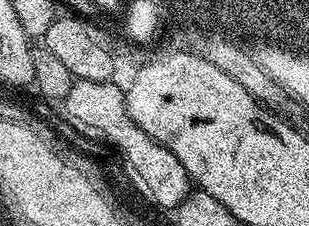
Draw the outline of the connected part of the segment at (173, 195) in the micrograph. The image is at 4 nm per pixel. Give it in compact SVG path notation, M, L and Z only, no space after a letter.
M73 79L70 94L62 101L64 116L68 124L76 132L81 132L88 140L105 140L120 155L124 163L124 172L136 192L144 200L149 200L160 210L179 208L181 202L193 191L194 184L190 179L186 166L178 162L178 158L166 146L162 146L134 118L130 118L128 107L124 101L126 92L112 80L90 82Z

